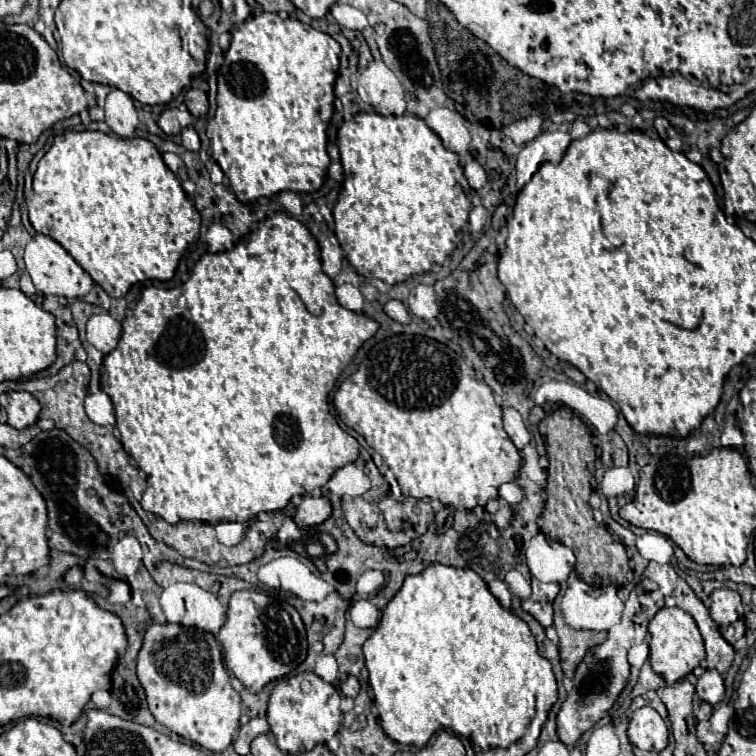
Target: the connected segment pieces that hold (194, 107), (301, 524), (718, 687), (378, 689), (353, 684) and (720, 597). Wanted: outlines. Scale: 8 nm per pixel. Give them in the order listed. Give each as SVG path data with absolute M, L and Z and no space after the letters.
M190 88L186 94L184 94L184 104L188 106L190 114L194 118L200 118L208 112L208 98L202 90L196 90L196 88Z
M302 496L302 502L294 514L294 522L298 528L304 530L304 528L312 528L312 526L322 524L326 518L330 518L330 514L332 514L332 506L330 506L328 498Z
M706 670L698 682L696 682L696 694L708 702L708 704L718 704L724 698L724 682L722 676L716 670Z
M432 564L428 566L422 574L416 576L408 576L400 588L400 592L388 602L388 606L384 608L382 620L378 624L378 628L374 630L374 634L366 640L364 644L364 656L366 656L366 668L370 672L370 686L372 692L376 696L376 708L380 712L380 722L384 732L400 742L400 744L414 744L414 746L424 746L432 734L436 730L450 730L458 736L464 736L468 740L472 740L476 746L480 746L482 750L490 750L496 746L510 746L512 738L519 739L519 745L524 741L525 747L536 747L540 734L526 734L526 730L530 726L534 726L534 716L536 716L536 694L538 690L552 690L552 704L558 699L558 686L552 666L548 660L540 658L536 652L536 642L530 646L530 642L534 640L530 628L526 622L522 622L518 616L514 616L510 610L502 608L498 604L498 600L490 594L486 582L470 568L452 568L452 566L442 566L442 564Z
M348 676L348 678L340 684L340 690L342 690L342 694L344 694L344 696L356 698L356 696L358 696L358 692L360 692L360 682L358 682L358 678Z
M730 588L714 590L712 596L710 596L710 602L708 602L708 608L710 608L712 620L720 628L730 626L743 614L743 604L740 596L738 596L738 592L730 590Z

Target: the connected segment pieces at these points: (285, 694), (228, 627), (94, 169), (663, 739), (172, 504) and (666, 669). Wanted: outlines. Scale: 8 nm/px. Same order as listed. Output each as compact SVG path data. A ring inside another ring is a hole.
M314 672L291 674L280 680L268 702L268 724L274 732L280 750L288 754L300 754L312 750L316 744L328 742L342 724L340 694ZM304 684L304 692L302 692Z
M238 590L230 596L228 616L220 628L224 664L250 690L260 692L268 682L294 672L306 658L306 630L300 614L284 600L266 596L256 590Z
M66 132L66 134L54 138L50 150L42 156L42 160L38 162L38 170L34 172L34 198L28 202L28 212L30 212L30 224L34 226L34 230L40 234L46 234L50 238L56 238L56 242L60 242L68 250L68 254L72 254L72 258L76 258L76 262L80 262L80 266L84 266L84 270L88 270L88 274L92 274L92 280L98 286L102 286L112 298L122 298L130 290L130 286L136 282L144 282L144 280L166 282L166 280L170 280L176 272L176 266L178 266L184 250L188 248L188 244L192 244L198 238L198 232L200 232L198 210L188 200L188 196L182 190L174 172L164 164L162 154L156 150L156 146L146 138L120 138L120 136L102 134L102 132Z
M644 706L632 714L628 738L640 750L660 752L668 746L668 728L654 708Z
M280 212L268 220L262 220L256 230L242 238L230 252L204 254L190 280L178 290L162 290L148 286L142 290L134 310L130 310L122 322L122 336L114 352L104 358L102 390L112 398L116 408L116 426L122 434L122 446L134 456L138 468L148 478L148 488L140 500L146 512L164 518L168 524L180 520L202 520L208 524L216 522L248 522L258 512L284 510L292 496L308 494L314 488L322 488L330 476L358 458L358 440L344 432L334 416L330 416L328 394L334 388L342 370L352 362L358 348L376 334L380 324L364 314L356 314L338 304L332 280L322 272L320 248L310 230L296 218Z
M662 608L648 624L650 634L650 664L656 674L660 674L668 684L674 684L688 676L706 656L704 640L690 614L680 608Z

